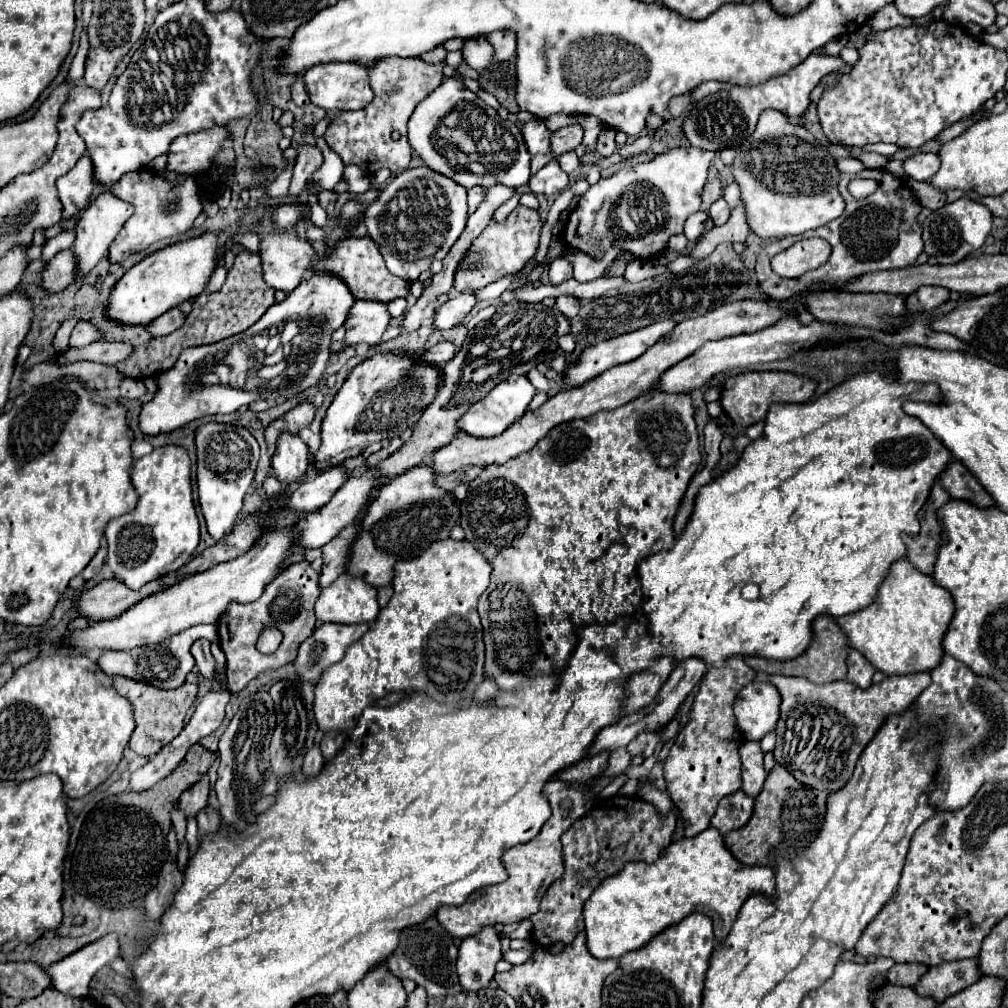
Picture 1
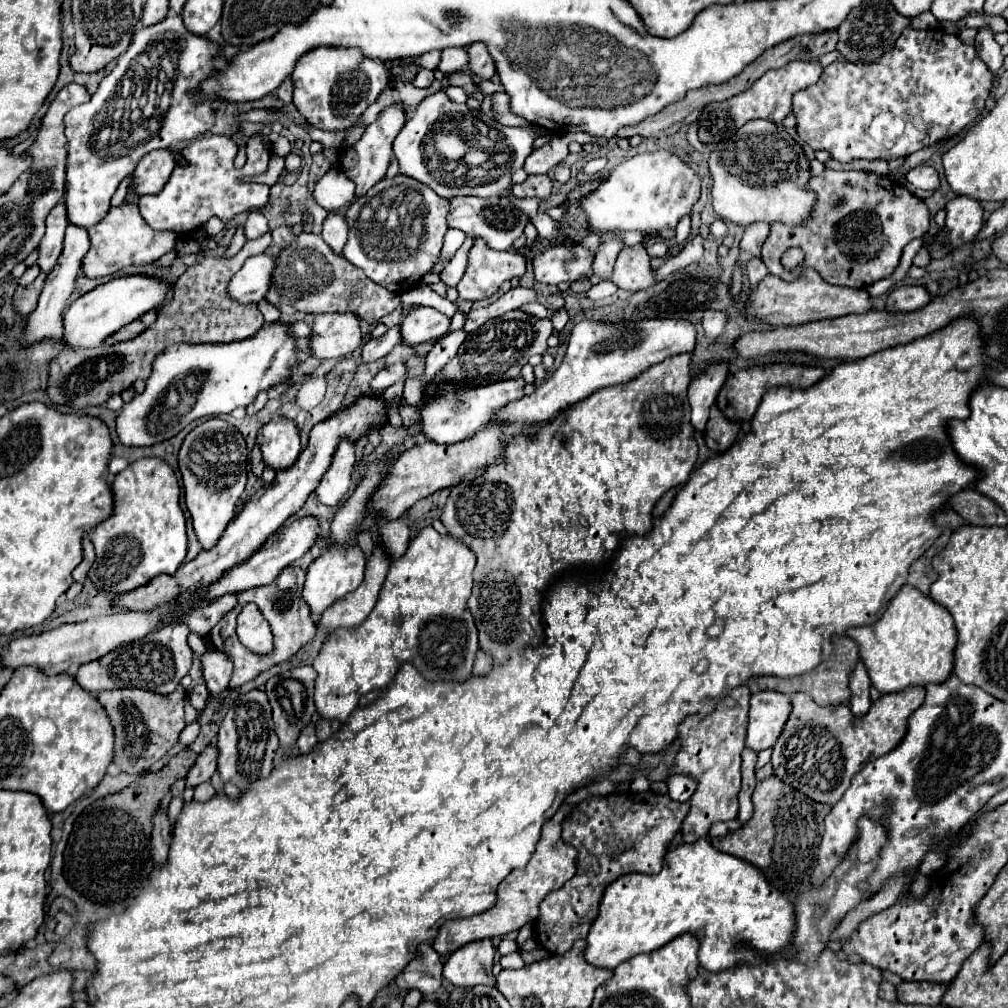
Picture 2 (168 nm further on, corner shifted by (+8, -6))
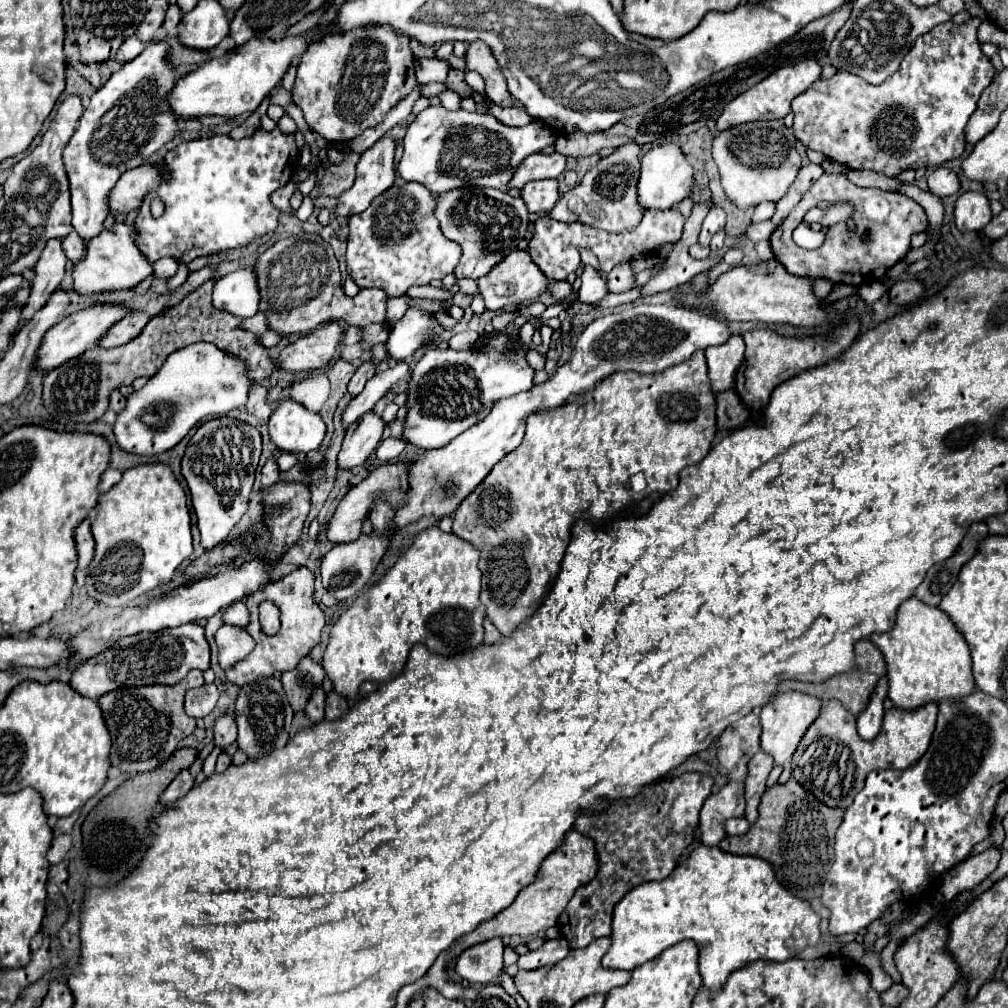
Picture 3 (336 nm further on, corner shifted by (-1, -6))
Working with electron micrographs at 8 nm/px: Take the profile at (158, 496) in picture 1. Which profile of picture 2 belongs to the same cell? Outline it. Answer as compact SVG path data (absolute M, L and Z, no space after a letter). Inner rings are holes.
M157 457L139 459L115 475L111 491L111 517L91 531L97 557L89 569L89 579L99 591L127 593L161 573L173 575L187 553L185 515L179 507L179 481L173 469Z

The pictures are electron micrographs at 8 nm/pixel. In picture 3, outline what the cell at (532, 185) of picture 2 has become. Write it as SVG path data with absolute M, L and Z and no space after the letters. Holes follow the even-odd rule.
M542 179L542 181L530 181L522 187L522 199L528 207L528 211L540 213L550 211L558 201L558 181L556 179Z

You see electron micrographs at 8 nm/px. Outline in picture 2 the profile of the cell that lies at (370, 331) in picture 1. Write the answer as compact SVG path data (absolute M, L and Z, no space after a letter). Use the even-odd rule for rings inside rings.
M321 313L311 323L309 351L317 359L341 359L361 345L357 315Z

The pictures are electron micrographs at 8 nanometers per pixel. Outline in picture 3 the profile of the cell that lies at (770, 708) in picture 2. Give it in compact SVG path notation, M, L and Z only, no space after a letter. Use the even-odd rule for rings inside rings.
M776 693L762 709L760 709L761 736L760 747L766 753L770 753L776 761L776 765L784 765L792 753L796 751L796 745L800 743L810 723L818 717L818 711L822 707L822 701L804 693Z

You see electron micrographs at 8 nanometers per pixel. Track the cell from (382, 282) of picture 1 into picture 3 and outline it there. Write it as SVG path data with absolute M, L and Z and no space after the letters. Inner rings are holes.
M298 233L280 239L258 257L254 267L260 289L260 311L268 317L270 327L282 335L310 333L320 323L332 319L344 319L356 327L386 323L388 295L378 289L360 289L356 297L348 297L340 283L334 251L318 233Z

